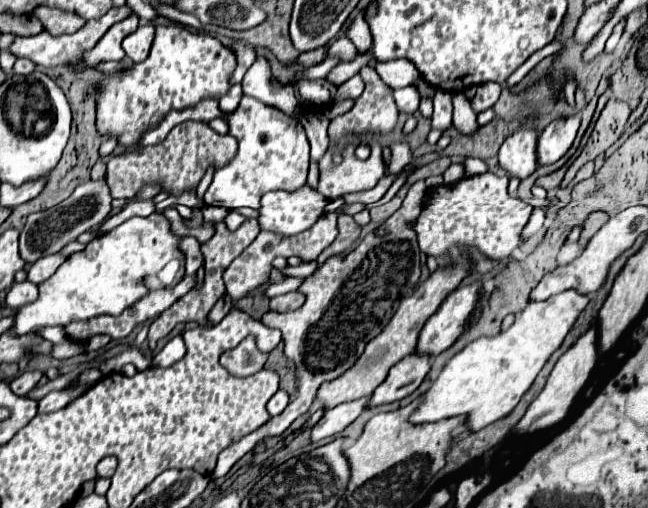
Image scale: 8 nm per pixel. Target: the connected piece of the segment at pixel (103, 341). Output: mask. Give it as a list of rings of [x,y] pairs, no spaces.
[[[96,335],[92,336],[88,342],[85,343],[87,352],[95,352],[103,349],[109,342],[111,337],[108,335]]]

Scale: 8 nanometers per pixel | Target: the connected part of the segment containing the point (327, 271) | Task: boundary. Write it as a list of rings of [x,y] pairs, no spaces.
[[[418,180],[410,186],[402,208],[384,222],[384,226],[390,230],[388,236],[378,238],[368,234],[344,260],[340,256],[332,256],[318,272],[308,276],[300,286],[300,292],[306,294],[302,308],[286,314],[264,314],[261,321],[268,323],[268,326],[276,326],[282,332],[284,354],[296,364],[298,394],[296,400],[288,404],[288,410],[284,410],[280,416],[270,418],[270,422],[266,422],[260,430],[246,434],[238,442],[232,442],[232,446],[228,446],[224,452],[220,452],[211,474],[213,480],[226,476],[230,468],[260,440],[280,436],[298,416],[308,412],[320,384],[334,380],[350,370],[364,352],[364,346],[390,322],[392,314],[400,306],[400,300],[412,292],[412,286],[420,278],[420,250],[416,234],[406,222],[414,222],[420,216],[420,200],[424,192],[424,180]]]

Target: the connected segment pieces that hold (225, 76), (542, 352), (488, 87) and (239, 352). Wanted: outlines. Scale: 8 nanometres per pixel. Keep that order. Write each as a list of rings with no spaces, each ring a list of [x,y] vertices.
[[[156,26],[150,56],[120,74],[108,76],[98,90],[98,132],[104,138],[116,136],[120,146],[134,146],[170,110],[184,110],[210,96],[222,98],[230,90],[228,84],[234,68],[236,56],[216,38],[192,34],[178,26]]]
[[[566,290],[544,302],[530,302],[508,330],[470,342],[444,366],[434,384],[420,396],[422,400],[410,414],[410,422],[428,424],[452,416],[466,416],[464,426],[470,432],[478,432],[508,416],[520,402],[522,394],[532,386],[544,362],[562,344],[586,304],[588,296],[580,296],[576,290]]]
[[[490,82],[490,84],[482,84],[482,86],[478,88],[474,100],[472,100],[472,108],[474,108],[474,112],[482,112],[482,110],[492,108],[494,102],[498,100],[500,92],[502,92],[502,86],[500,86],[500,84],[494,84],[494,82]]]
[[[242,340],[242,344],[234,350],[228,350],[228,354],[222,354],[220,364],[226,366],[236,376],[248,376],[250,372],[262,370],[266,362],[266,354],[262,354],[256,348],[256,340]]]

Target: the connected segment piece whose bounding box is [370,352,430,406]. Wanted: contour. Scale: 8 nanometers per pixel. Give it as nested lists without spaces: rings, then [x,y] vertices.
[[[410,354],[404,360],[400,360],[396,366],[392,366],[388,378],[374,390],[370,398],[370,406],[388,404],[406,398],[412,394],[422,380],[426,378],[430,370],[430,356],[428,354]]]

